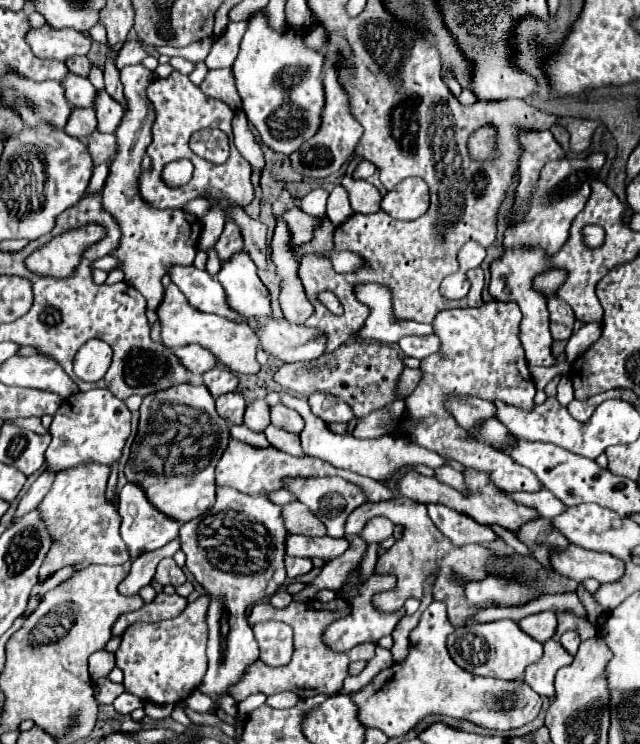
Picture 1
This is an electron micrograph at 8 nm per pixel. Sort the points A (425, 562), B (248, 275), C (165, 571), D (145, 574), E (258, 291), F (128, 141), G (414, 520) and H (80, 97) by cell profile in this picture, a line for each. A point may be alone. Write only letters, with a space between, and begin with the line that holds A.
A G
B E
C
D
F
H

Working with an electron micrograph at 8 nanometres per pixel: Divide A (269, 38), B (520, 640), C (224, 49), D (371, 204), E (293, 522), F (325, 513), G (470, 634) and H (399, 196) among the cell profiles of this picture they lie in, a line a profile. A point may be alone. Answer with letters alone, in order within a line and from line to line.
A
B G
C
D
E
F
H

